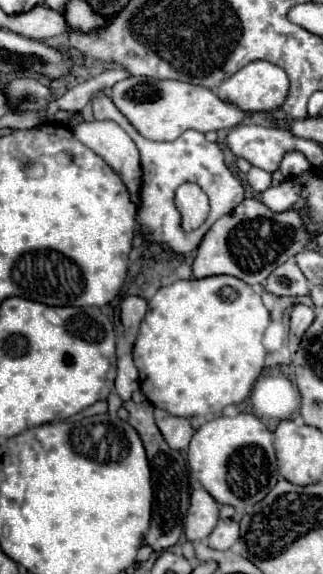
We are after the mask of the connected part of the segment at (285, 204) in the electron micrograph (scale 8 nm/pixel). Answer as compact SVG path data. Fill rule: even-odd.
M287 179L277 187L269 187L261 193L261 201L273 211L287 211L291 209L297 199L301 197L301 183L297 179Z

